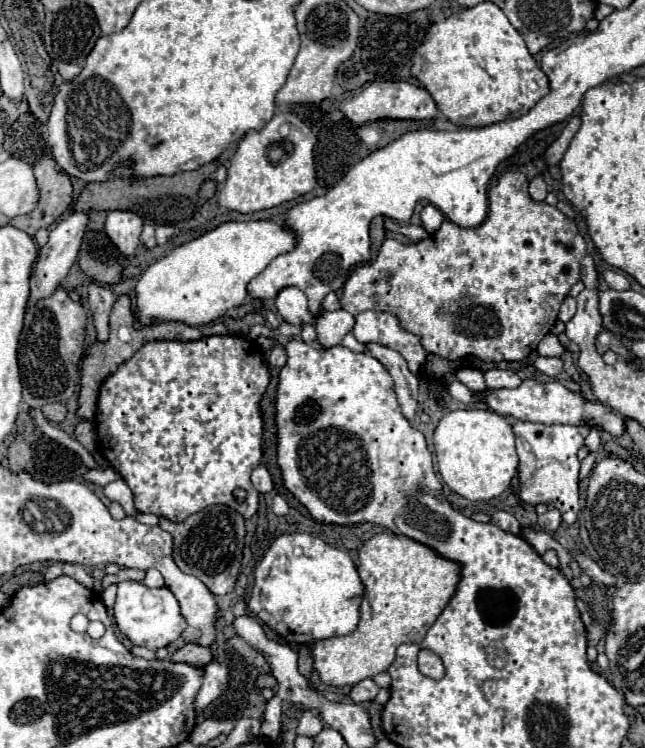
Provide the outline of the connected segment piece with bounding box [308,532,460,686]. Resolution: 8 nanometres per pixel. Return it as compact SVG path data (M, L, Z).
M382 532L370 538L358 552L358 574L364 584L358 628L348 636L334 636L328 640L308 644L318 678L328 686L354 686L364 678L372 678L378 672L388 670L388 666L394 660L396 648L400 644L404 642L418 644L424 640L424 634L434 624L434 620L440 616L440 612L444 610L444 606L448 604L450 596L456 590L456 582L460 578L458 570L460 566L456 566L456 562L448 562L440 558L428 546L412 542L410 538L394 536L390 532Z

